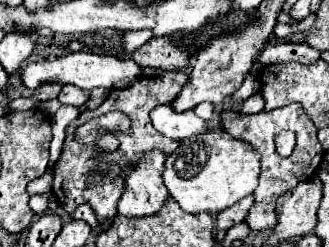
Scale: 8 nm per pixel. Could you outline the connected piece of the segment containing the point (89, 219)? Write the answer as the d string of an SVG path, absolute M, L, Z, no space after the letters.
M80 205L80 209L74 211L70 219L86 219L86 223L90 223L94 231L100 231L100 221L98 221L98 217L94 217L92 209L86 207L86 205Z

